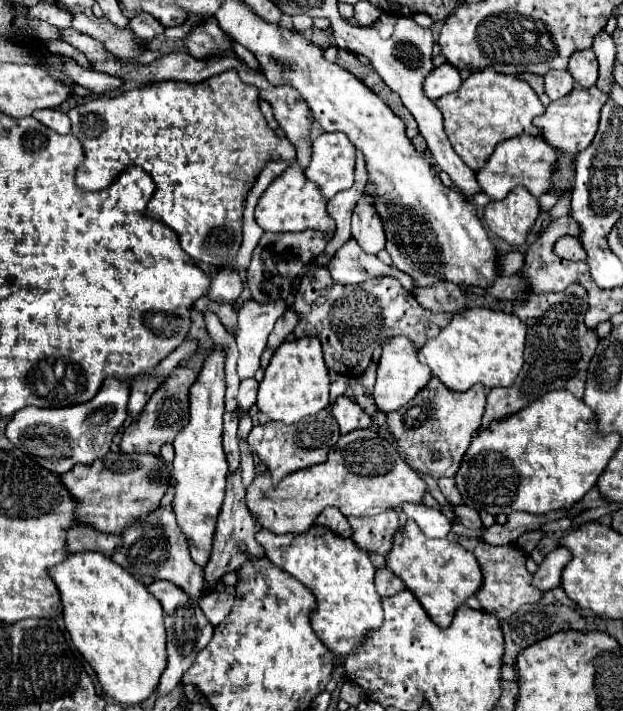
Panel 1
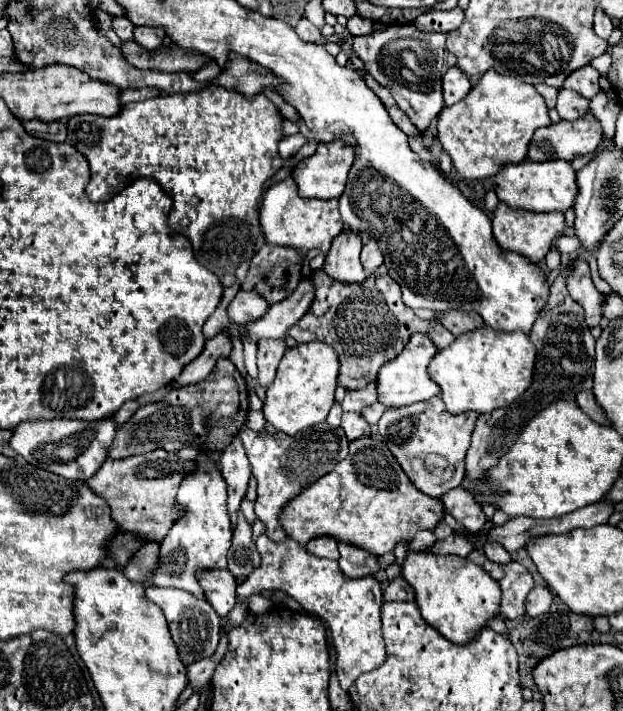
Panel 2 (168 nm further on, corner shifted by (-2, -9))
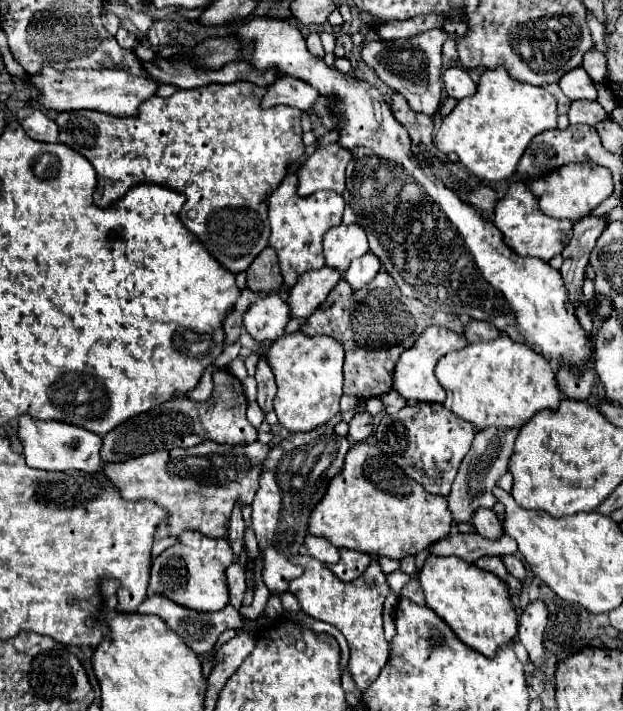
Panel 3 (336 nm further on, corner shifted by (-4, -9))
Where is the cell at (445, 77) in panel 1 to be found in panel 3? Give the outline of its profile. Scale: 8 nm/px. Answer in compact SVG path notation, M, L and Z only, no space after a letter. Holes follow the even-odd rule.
M450 67L444 71L442 75L444 81L444 89L448 93L448 97L452 99L464 99L476 93L476 83L470 79L470 75L462 69L462 67Z

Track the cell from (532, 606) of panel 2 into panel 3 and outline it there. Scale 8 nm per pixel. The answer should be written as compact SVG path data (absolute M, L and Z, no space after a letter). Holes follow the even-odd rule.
M536 599L532 601L524 613L520 615L520 625L518 625L518 639L524 643L530 659L534 663L542 661L544 655L544 645L542 645L542 637L544 637L544 627L546 627L546 619L548 619L548 607L544 601Z

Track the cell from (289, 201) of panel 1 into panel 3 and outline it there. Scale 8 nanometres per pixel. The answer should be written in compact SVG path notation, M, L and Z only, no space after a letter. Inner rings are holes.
M290 173L282 179L278 189L274 189L274 193L270 193L268 197L268 221L272 229L270 247L274 247L278 253L280 269L288 287L292 287L302 273L310 269L320 269L324 265L322 237L328 229L342 223L342 213L344 213L342 195L332 191L318 191L310 197L300 197L296 193L296 185L298 185L296 173Z

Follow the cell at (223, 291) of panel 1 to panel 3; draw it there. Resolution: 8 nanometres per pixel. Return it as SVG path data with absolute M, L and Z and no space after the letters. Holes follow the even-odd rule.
M264 295L248 305L248 309L242 315L242 323L246 331L256 341L276 341L282 337L284 327L290 319L290 309L286 301L282 301L278 295Z

